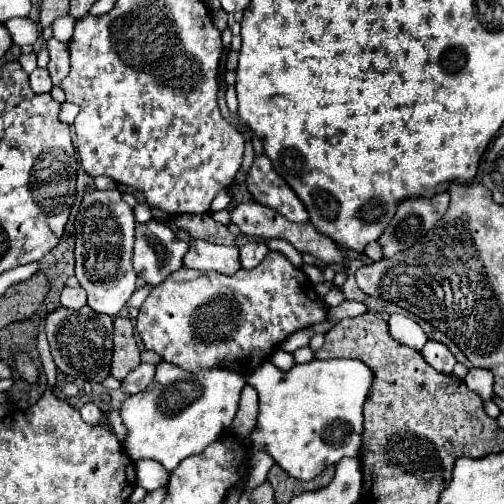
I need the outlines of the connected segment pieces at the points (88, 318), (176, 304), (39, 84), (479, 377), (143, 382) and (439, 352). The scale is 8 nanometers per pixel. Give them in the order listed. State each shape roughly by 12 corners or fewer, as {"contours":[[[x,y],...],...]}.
{"contours":[[[57,308],[45,320],[63,374],[103,382],[113,316]],[[269,252],[233,276],[169,274],[139,308],[147,350],[249,374],[327,306]],[[45,68],[31,72],[31,88],[37,94],[51,90],[51,78]],[[469,368],[465,384],[483,400],[493,398],[493,374]],[[141,362],[121,390],[137,394],[153,382],[155,366]],[[429,340],[421,350],[437,372],[451,374],[455,356],[441,342]]]}

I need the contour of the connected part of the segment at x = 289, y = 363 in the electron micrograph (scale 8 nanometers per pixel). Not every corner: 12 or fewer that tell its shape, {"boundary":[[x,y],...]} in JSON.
{"boundary":[[277,348],[271,356],[279,370],[293,368],[293,354]]}

